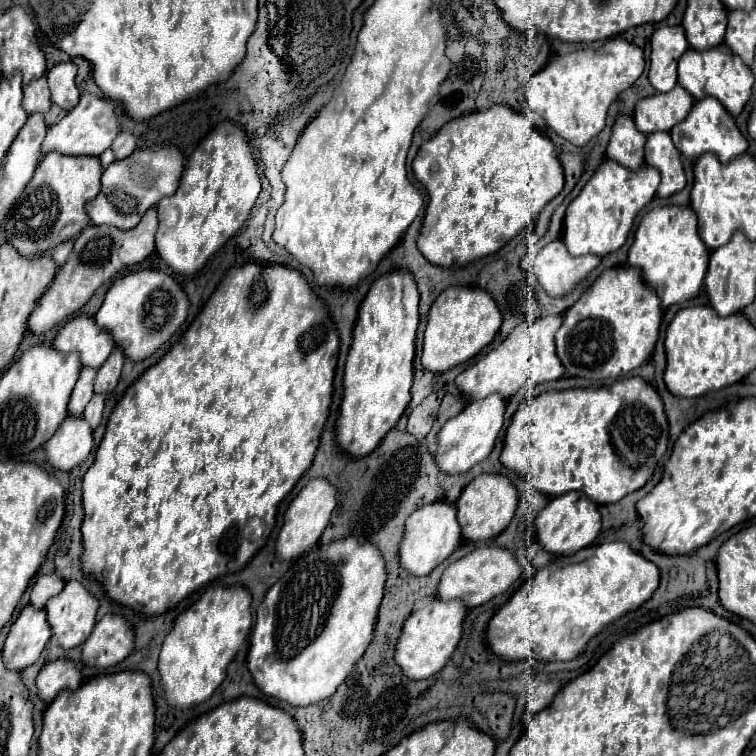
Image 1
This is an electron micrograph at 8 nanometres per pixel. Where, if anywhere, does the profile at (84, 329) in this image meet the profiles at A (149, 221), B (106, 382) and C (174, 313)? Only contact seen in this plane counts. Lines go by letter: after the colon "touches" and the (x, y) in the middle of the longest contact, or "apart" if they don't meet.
A: touches (68, 318)
B: touches (106, 359)
C: touches (104, 329)

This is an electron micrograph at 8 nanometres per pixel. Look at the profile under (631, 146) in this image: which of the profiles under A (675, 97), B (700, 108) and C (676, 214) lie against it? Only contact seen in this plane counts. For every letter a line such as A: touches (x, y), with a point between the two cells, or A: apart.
A: touches (636, 127)
B: apart
C: apart

